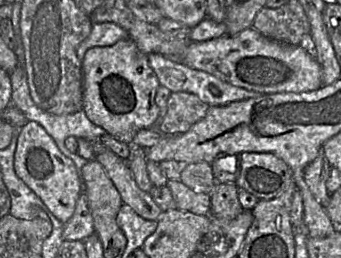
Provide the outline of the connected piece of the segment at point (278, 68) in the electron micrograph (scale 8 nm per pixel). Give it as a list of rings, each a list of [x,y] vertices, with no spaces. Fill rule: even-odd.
[[[252,27],[236,35],[224,34],[202,42],[190,41],[182,63],[236,87],[260,94],[308,92],[323,85],[320,65],[302,47],[274,41]]]

